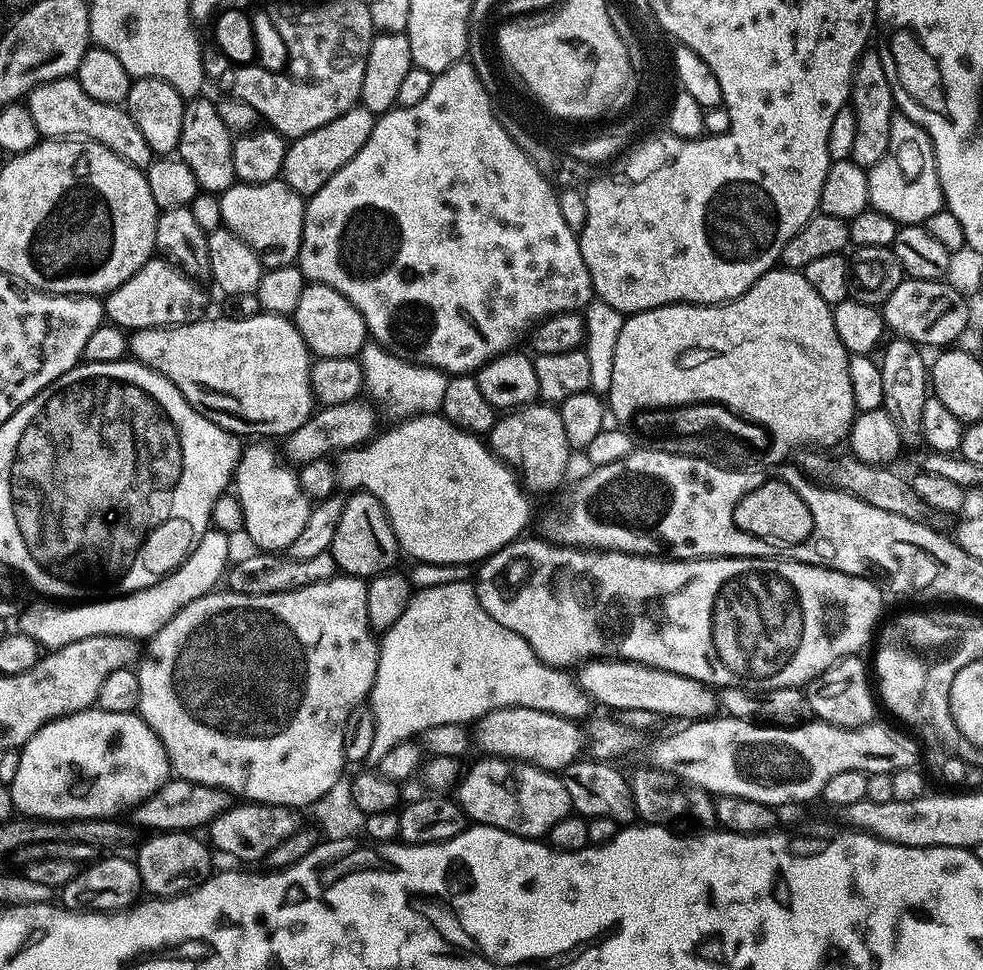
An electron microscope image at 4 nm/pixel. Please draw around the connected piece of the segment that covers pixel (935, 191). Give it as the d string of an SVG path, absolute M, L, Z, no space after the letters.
M893 115L890 124L890 142L888 152L872 168L867 169L868 174L868 202L871 207L877 208L886 214L897 225L919 224L923 225L932 215L938 214L944 207L944 192L940 188L938 166L936 165L936 151L928 132L915 119L908 116Z

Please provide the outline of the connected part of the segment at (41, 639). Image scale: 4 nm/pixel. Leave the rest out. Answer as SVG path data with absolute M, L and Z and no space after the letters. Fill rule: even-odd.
M209 530L202 539L192 547L192 553L183 560L174 571L163 580L142 589L140 592L116 594L111 598L96 598L91 602L80 602L77 608L28 608L21 611L19 631L34 638L44 650L55 650L82 638L95 636L131 636L133 638L151 638L178 614L190 602L202 598L225 579L230 567L228 560L227 532ZM96 600L96 601L95 601ZM92 603L93 604L88 604Z

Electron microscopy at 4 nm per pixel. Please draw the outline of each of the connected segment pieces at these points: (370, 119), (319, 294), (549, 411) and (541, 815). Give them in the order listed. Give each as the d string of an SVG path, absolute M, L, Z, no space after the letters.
M357 106L334 118L334 122L326 122L326 126L318 126L318 130L310 130L310 134L291 141L284 159L284 183L299 196L312 196L335 172L342 170L342 166L346 166L346 162L350 162L350 158L354 158L362 146L366 146L366 138L370 138L376 122L377 117L371 110Z
M309 283L302 290L302 298L298 298L298 306L294 313L294 323L308 344L309 353L320 358L355 357L364 347L368 336L368 328L360 311L346 297L338 294L338 290L325 284Z
M533 402L519 410L509 411L497 419L496 425L487 433L486 443L497 460L504 461L514 470L519 483L529 493L555 493L555 488L563 482L568 472L570 449L559 407Z
M507 758L480 759L484 760L465 773L456 792L469 821L534 840L547 837L548 831L572 812L570 794L566 794L566 786L557 773Z

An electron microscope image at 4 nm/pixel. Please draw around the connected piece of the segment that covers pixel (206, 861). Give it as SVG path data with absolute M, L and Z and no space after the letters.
M161 831L149 836L152 837L141 846L140 853L134 856L143 891L149 897L180 896L183 892L192 891L213 875L209 845L204 845L196 834L191 831Z

